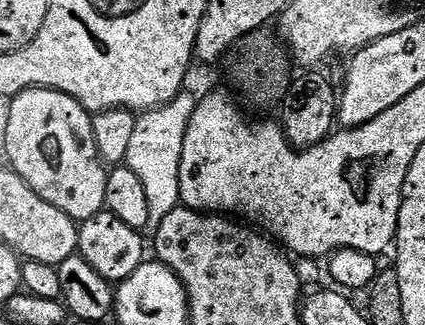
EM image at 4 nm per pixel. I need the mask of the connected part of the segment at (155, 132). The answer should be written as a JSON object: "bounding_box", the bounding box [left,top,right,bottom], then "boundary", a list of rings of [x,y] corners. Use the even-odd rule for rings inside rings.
{"bounding_box":[127,89,197,229],"boundary":[[[183,89],[165,105],[156,109],[145,110],[135,123],[133,137],[129,142],[127,168],[134,171],[146,190],[146,199],[149,200],[148,219],[149,228],[155,229],[162,219],[175,207],[180,205],[180,188],[178,187],[178,169],[181,167],[182,144],[185,138],[186,127],[190,117],[196,110],[197,94]]]}

